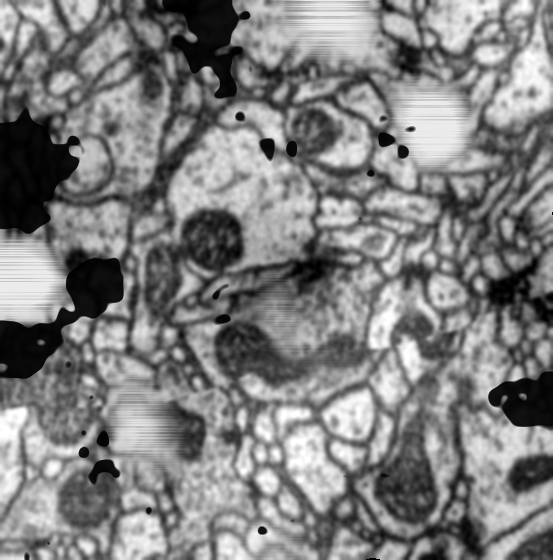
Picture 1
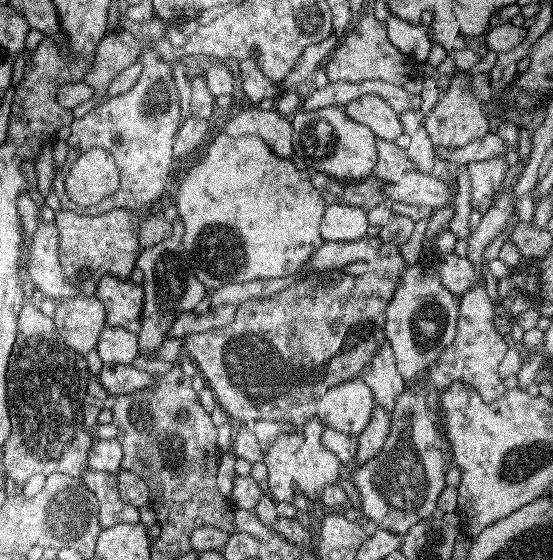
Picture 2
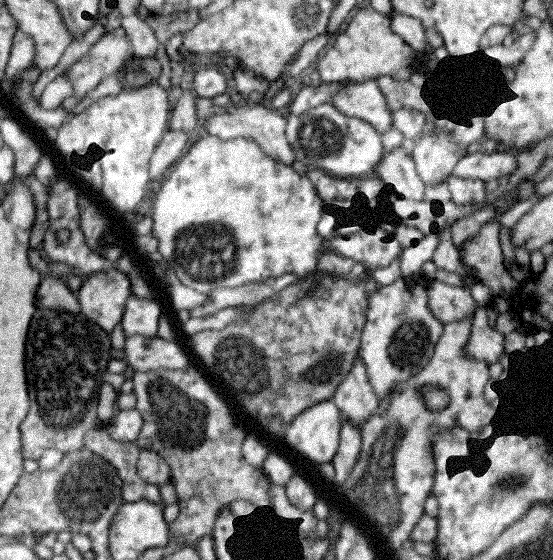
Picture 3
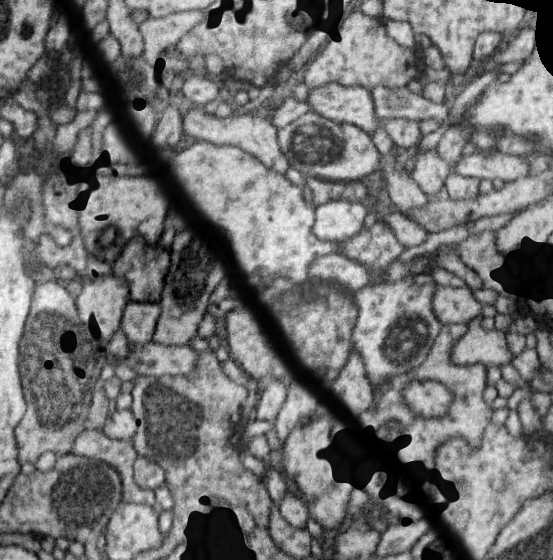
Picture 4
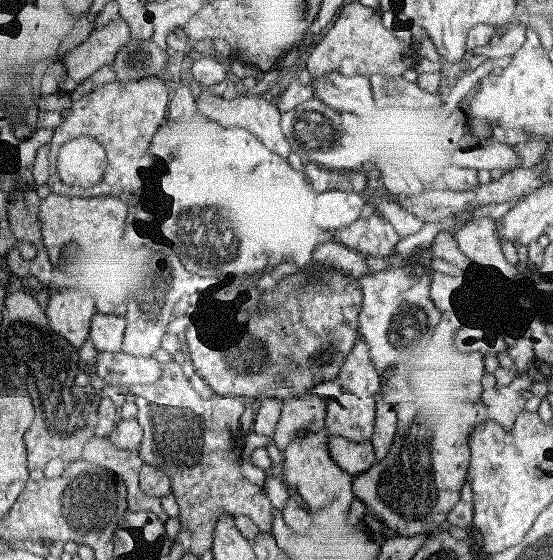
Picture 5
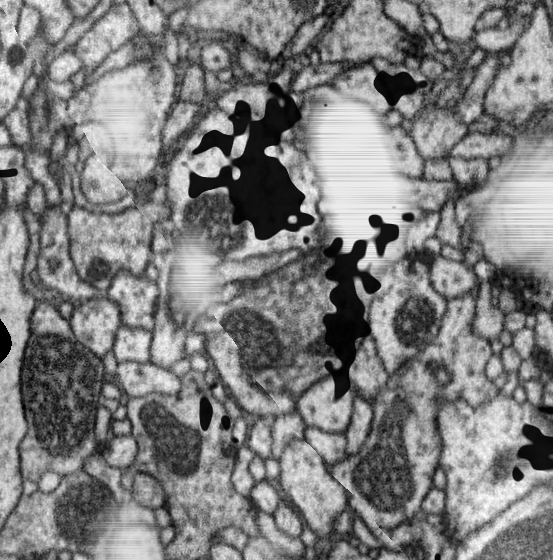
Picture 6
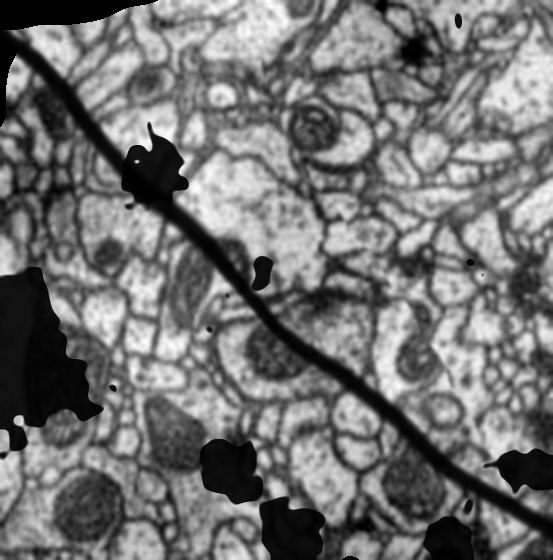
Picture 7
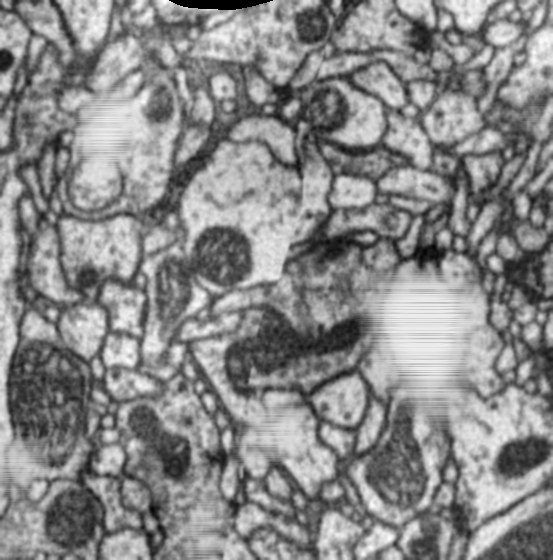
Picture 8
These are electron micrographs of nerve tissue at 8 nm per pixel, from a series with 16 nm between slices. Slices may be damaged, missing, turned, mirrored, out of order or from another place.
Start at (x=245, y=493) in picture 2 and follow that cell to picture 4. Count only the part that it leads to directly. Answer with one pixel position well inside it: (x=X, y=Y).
(x=275, y=483)

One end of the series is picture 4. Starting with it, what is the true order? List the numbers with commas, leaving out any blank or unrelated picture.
4, 5, 7, 3, 6, 1, 8, 2

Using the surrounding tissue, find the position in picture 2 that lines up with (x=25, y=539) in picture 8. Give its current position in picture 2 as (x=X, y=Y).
(x=21, y=534)

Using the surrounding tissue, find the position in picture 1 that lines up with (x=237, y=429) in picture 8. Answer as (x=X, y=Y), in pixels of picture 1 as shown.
(x=251, y=409)

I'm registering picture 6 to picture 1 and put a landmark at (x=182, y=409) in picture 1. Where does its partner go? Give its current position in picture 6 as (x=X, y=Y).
(x=180, y=423)

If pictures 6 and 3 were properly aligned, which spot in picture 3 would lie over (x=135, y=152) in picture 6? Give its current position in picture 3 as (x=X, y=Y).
(x=124, y=182)

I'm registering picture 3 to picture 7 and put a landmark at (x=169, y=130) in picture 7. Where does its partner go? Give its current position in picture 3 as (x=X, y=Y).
(x=157, y=117)

